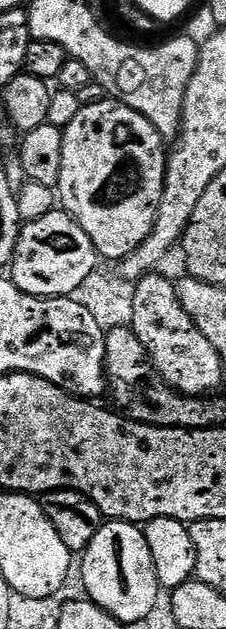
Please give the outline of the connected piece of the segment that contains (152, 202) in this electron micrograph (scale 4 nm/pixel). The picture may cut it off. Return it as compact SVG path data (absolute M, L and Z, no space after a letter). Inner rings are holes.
M117 100L83 106L76 120L63 129L64 160L56 187L60 206L84 228L99 259L117 264L152 232L166 179L167 147L140 112Z

